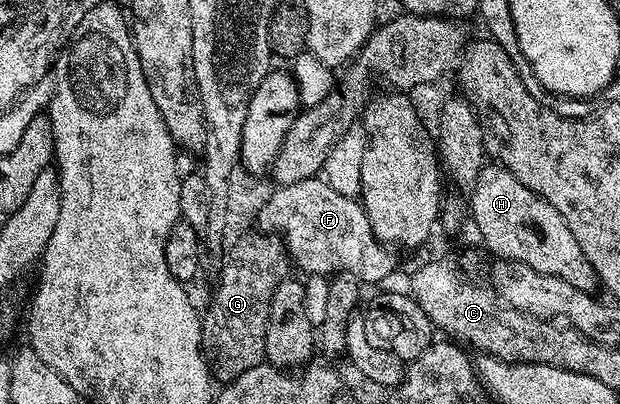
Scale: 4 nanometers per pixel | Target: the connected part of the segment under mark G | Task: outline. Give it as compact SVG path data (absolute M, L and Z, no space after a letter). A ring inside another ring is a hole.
M273 233L256 234L239 240L226 253L213 300L201 315L201 350L205 352L210 375L221 385L265 359L271 297L277 286L291 275L289 252L280 238Z

